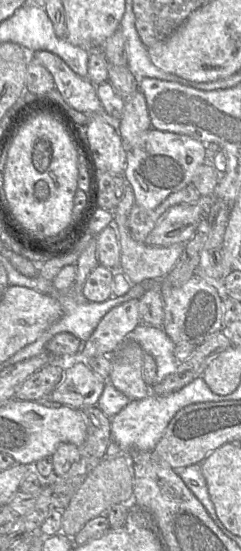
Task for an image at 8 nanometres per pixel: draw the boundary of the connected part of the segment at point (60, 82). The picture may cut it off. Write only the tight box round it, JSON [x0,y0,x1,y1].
[30,50,103,115]

